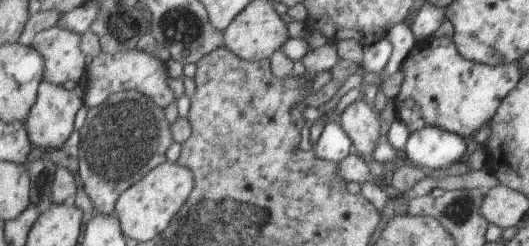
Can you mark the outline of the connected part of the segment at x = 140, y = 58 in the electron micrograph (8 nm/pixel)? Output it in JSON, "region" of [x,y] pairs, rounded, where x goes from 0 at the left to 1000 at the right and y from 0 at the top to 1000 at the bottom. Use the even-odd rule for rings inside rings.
{"region":[[[250,199],[204,220],[191,207],[166,276],[166,325],[159,341],[159,423],[163,435],[185,435],[210,402],[212,382],[219,374],[261,366],[291,407],[302,439],[314,439],[321,423],[333,423],[333,407],[340,407],[340,390],[333,390],[333,366],[321,358],[321,325],[325,325],[325,260],[318,260],[310,228],[295,228],[295,211]]]}

